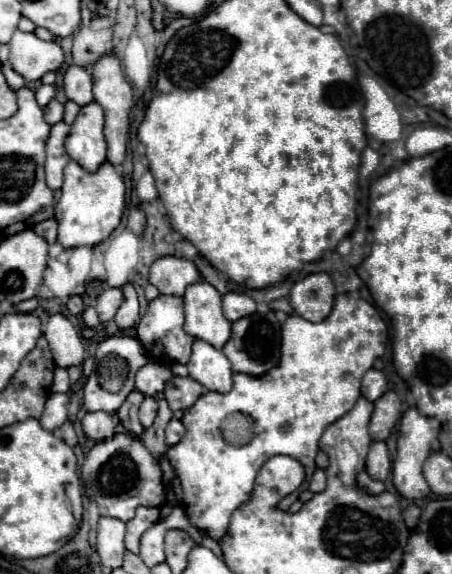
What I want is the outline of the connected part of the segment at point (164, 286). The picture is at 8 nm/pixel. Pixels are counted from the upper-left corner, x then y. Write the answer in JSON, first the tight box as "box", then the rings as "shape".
{"box":[149,256,199,296],"shape":[[[163,256],[153,262],[149,272],[149,282],[157,286],[161,294],[171,296],[183,296],[185,288],[193,282],[199,282],[199,270],[191,260],[175,258],[175,256]]]}

